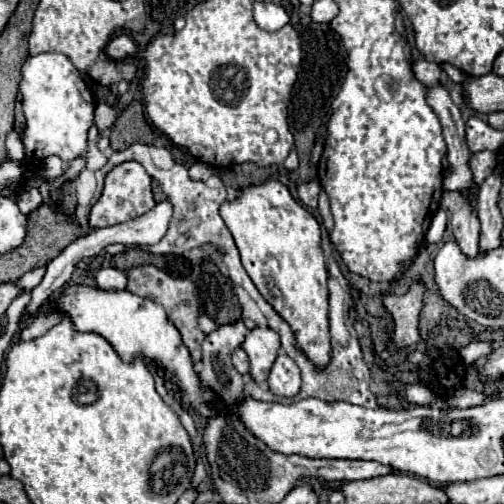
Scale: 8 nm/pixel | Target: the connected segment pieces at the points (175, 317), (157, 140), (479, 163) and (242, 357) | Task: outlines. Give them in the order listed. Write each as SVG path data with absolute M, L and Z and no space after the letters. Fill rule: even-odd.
M146 265L146 267L132 267L130 271L126 271L128 277L128 285L126 291L136 293L140 297L146 297L154 303L158 303L160 307L166 309L166 315L170 319L170 323L180 331L182 335L182 343L188 347L192 363L200 361L200 345L206 339L206 333L198 327L198 317L200 317L200 307L198 307L198 295L196 295L196 287L190 279L182 279L182 277L170 277L166 271L154 267L154 265Z
M140 101L130 103L124 111L118 113L114 125L110 127L110 147L112 151L122 151L130 147L132 143L146 143L146 145L156 145L156 147L166 147L170 149L176 157L182 159L182 153L178 147L170 143L168 137L160 135L154 131L146 119L144 119L144 109Z
M480 151L474 153L470 159L470 167L474 171L474 183L480 187L480 183L494 171L496 165L496 155L492 151Z
M238 347L234 353L232 353L232 363L234 363L234 367L236 367L236 371L238 373L248 373L248 355L244 353L244 349L242 347Z

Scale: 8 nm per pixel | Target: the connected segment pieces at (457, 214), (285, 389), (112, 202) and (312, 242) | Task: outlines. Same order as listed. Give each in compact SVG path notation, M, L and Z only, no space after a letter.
M442 195L442 209L448 209L452 213L450 219L450 229L452 229L452 239L458 243L460 251L466 257L476 257L478 255L478 217L472 215L472 209L464 195Z
M280 353L274 361L272 371L270 371L268 385L270 385L274 395L294 397L300 391L300 373L298 373L298 367L296 367L294 359Z
M124 161L120 165L116 165L108 175L106 175L106 183L104 183L104 191L102 197L98 199L98 203L92 207L90 211L90 225L94 229L98 227L110 227L116 223L124 223L130 219L136 219L144 213L148 213L156 203L152 197L152 179L148 177L148 173L144 171L144 167L136 161Z
M276 179L242 187L236 199L222 203L220 217L230 229L242 265L260 295L292 327L298 347L318 367L324 367L332 343L328 331L328 271L320 249L322 231L318 221Z

